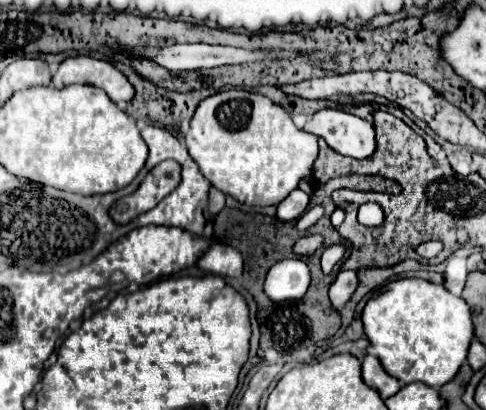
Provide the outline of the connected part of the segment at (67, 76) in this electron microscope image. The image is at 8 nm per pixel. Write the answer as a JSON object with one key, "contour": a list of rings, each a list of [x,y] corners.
{"contour":[[[92,57],[64,59],[52,77],[52,85],[56,89],[64,89],[74,83],[100,87],[114,103],[130,101],[134,95],[134,89],[128,83],[128,79],[112,63],[102,59],[92,59]]]}

